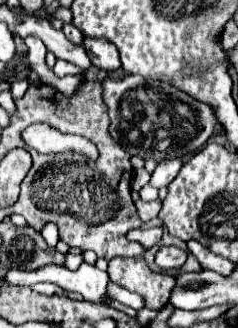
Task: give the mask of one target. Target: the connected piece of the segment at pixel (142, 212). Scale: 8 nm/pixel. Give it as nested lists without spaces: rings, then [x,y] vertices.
[[[156,199],[156,201],[152,201],[152,203],[136,201],[136,209],[138,209],[138,215],[140,215],[142,221],[150,221],[150,219],[154,219],[154,217],[158,215],[160,207],[162,207],[162,201],[160,201],[160,199]]]

